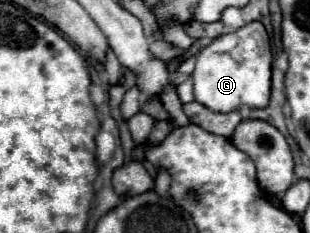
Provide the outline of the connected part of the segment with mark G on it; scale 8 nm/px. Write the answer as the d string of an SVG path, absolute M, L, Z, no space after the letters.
M249 22L231 34L217 36L199 52L191 78L195 100L213 112L227 114L243 106L265 108L271 92L271 44L265 26Z

